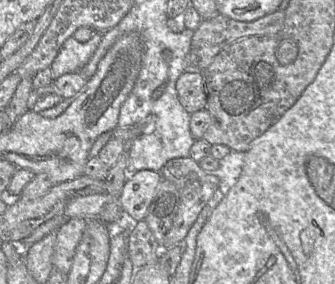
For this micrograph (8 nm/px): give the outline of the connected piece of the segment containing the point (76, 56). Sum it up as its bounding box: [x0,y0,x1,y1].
[50,32,102,80]

